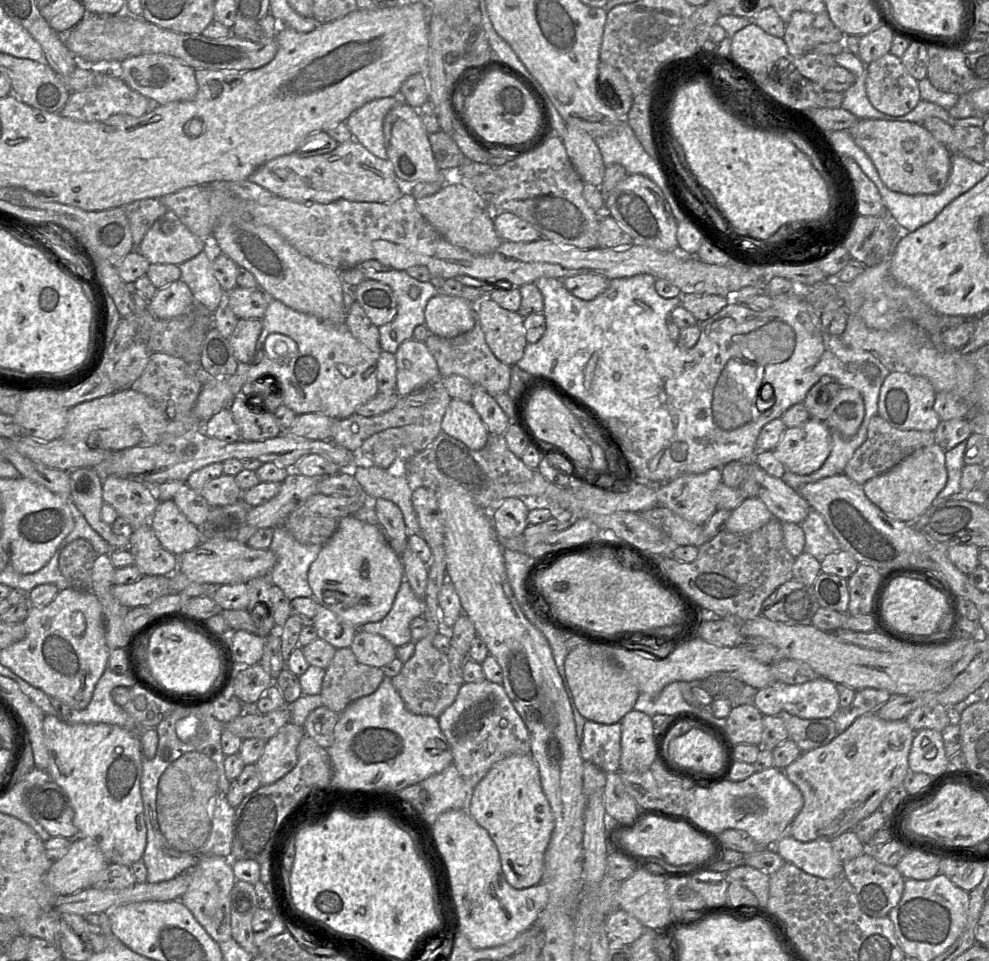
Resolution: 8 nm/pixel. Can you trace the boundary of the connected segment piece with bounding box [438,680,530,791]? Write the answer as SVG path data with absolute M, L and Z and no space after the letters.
M488 680L463 683L455 701L438 717L438 722L440 729L450 744L453 764L471 791L496 762L511 755L530 754L527 727L500 684Z

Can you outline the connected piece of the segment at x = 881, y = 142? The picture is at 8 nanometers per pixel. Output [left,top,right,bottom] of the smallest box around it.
[851,119,951,195]

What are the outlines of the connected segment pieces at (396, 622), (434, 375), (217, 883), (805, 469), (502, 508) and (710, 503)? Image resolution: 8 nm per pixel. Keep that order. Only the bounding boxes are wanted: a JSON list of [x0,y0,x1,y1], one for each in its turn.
[[358,579,424,664],[396,339,440,396],[180,856,237,944],[772,418,831,475],[492,497,530,538],[657,468,722,525]]

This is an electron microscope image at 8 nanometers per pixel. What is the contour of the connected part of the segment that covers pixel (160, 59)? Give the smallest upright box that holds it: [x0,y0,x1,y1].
[115,53,198,105]

